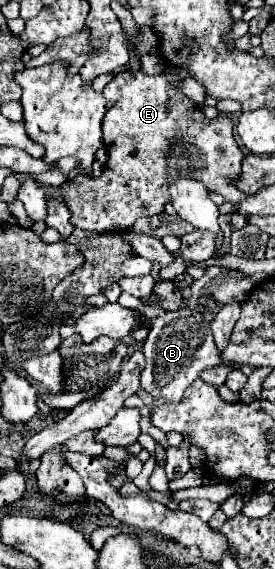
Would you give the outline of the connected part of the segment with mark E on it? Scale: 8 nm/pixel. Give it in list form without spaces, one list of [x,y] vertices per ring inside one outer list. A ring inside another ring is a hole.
[[[141,71],[137,73],[119,73],[103,89],[105,99],[113,99],[113,107],[103,117],[103,143],[109,151],[109,161],[103,167],[99,177],[77,175],[71,181],[61,185],[61,199],[71,211],[73,227],[105,233],[113,229],[129,229],[139,217],[153,217],[163,213],[163,207],[169,203],[169,185],[179,179],[201,181],[209,193],[219,193],[231,205],[241,205],[251,195],[239,191],[235,181],[241,173],[241,161],[245,159],[233,137],[233,121],[225,115],[207,121],[201,107],[197,107],[183,93],[173,89],[163,75],[147,77]]]

